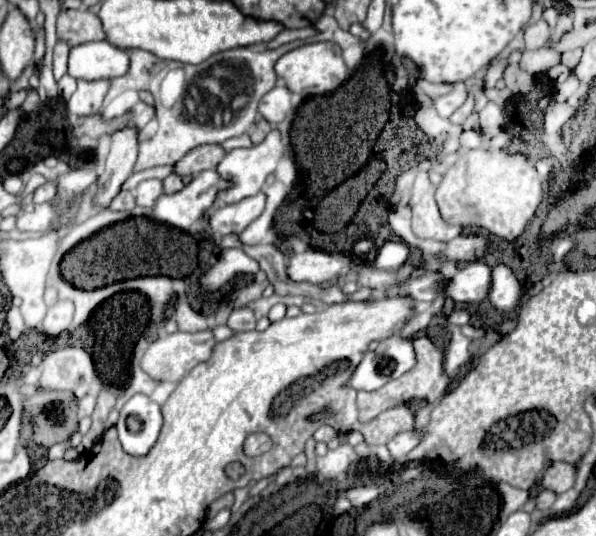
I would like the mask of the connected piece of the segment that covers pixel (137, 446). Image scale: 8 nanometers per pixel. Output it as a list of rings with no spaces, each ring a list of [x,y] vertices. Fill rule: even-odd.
[[[134,395],[122,409],[120,419],[116,423],[118,439],[122,443],[122,449],[134,457],[144,457],[150,453],[150,449],[156,445],[160,429],[162,429],[162,411],[160,405],[150,401],[148,395]]]

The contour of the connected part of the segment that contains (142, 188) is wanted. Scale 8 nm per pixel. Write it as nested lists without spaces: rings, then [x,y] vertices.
[[[148,179],[136,187],[136,205],[140,207],[154,207],[158,197],[162,195],[162,181]]]

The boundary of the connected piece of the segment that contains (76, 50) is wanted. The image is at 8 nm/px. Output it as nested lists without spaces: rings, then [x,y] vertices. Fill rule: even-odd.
[[[88,41],[70,49],[68,75],[76,79],[110,79],[128,71],[128,51],[108,41]]]

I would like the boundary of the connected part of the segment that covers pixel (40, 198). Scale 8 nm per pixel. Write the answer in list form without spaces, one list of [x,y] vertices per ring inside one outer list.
[[[44,183],[44,185],[40,185],[40,187],[36,189],[36,193],[34,193],[34,203],[52,201],[52,199],[56,197],[56,193],[58,193],[58,189],[56,189],[54,183]]]

